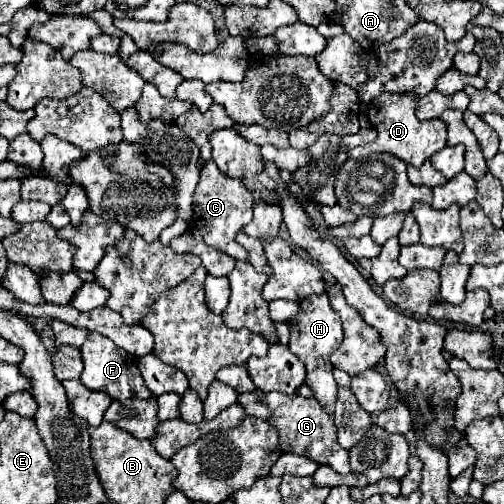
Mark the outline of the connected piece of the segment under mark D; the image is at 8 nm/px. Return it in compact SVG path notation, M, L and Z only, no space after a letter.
M382 93L370 105L366 107L366 115L370 125L378 131L376 141L356 147L348 153L350 159L366 157L370 153L390 153L404 163L410 163L414 167L420 167L426 159L430 159L434 153L438 153L442 147L446 147L446 125L442 119L430 119L430 121L418 121L416 119L416 101L408 95L398 93Z

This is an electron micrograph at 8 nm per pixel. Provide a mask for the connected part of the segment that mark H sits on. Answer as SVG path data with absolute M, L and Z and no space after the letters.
M310 295L306 299L302 299L300 303L300 313L290 321L290 351L300 357L306 365L306 385L312 389L314 397L318 399L318 403L324 407L326 413L334 413L334 403L338 397L338 385L332 377L332 363L330 363L330 355L340 347L342 343L342 321L338 317L338 313L334 313L330 309L328 303L328 295Z

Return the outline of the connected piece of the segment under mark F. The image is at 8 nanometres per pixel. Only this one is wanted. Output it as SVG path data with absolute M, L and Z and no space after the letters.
M90 331L88 339L80 347L80 353L82 353L82 363L84 363L84 371L80 375L80 381L82 381L84 387L88 387L92 391L104 391L116 401L124 401L124 399L130 399L130 397L148 399L152 395L150 389L146 389L142 375L138 373L138 367L136 367L138 359L134 355L126 353L124 349L120 349L118 345L114 345L104 335Z

